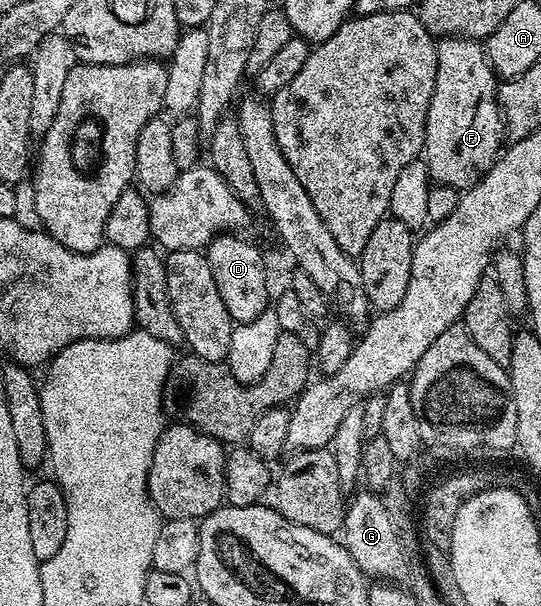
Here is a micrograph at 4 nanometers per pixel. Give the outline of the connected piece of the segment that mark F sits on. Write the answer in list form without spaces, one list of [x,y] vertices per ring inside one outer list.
[[[445,37],[437,40],[436,54],[438,75],[434,79],[434,95],[426,115],[422,160],[428,164],[429,178],[435,184],[449,185],[451,189],[463,191],[477,185],[484,173],[490,171],[506,141],[504,118],[498,100],[498,78],[479,40],[471,37]]]

